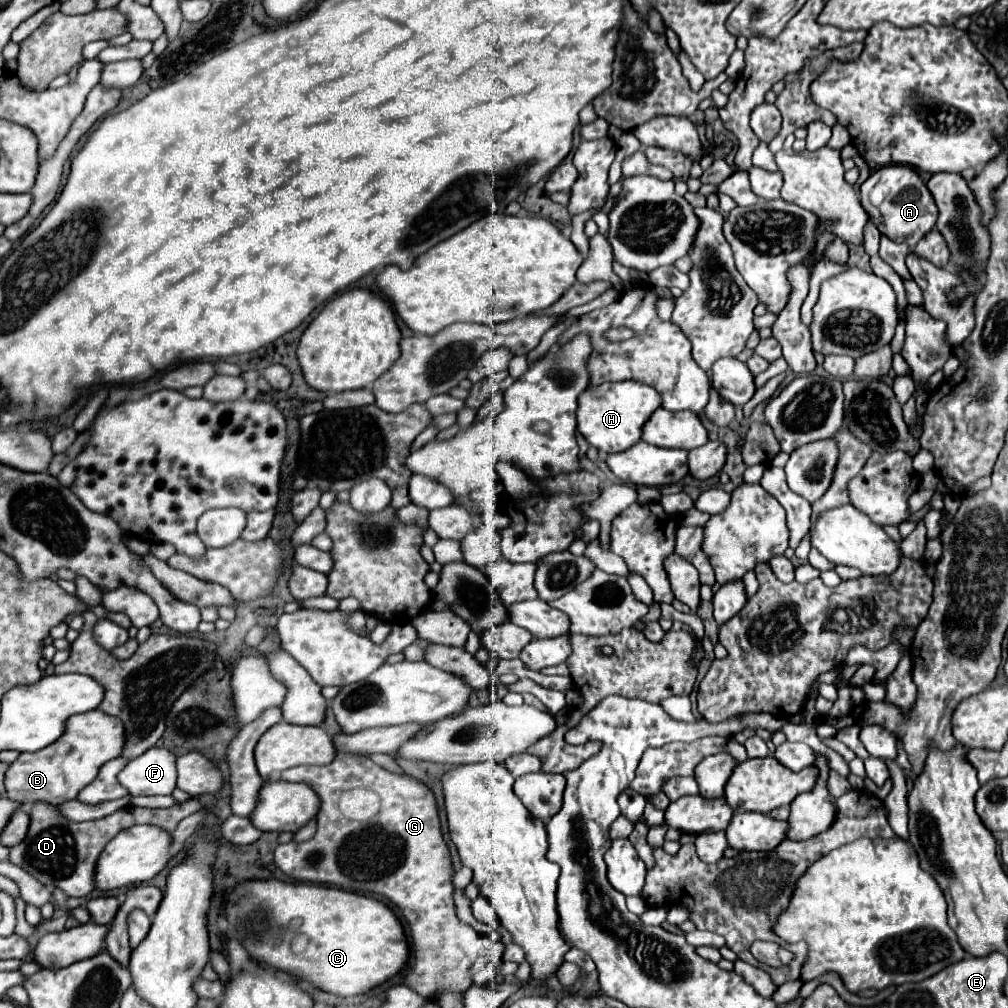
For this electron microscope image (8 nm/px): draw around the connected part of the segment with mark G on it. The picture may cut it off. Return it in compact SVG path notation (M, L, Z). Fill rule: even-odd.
M336 754L336 758L326 766L296 766L278 774L278 778L286 782L304 782L320 796L320 812L316 816L318 830L306 842L288 842L276 848L276 866L300 880L300 882L316 882L316 884L330 884L350 892L374 892L384 894L392 900L402 912L412 930L412 944L414 944L414 962L404 978L404 984L418 992L420 996L434 996L436 990L452 990L464 992L472 984L472 976L488 966L498 964L504 958L506 944L502 940L492 940L486 934L476 934L476 930L456 916L456 906L452 900L454 884L452 884L452 862L448 846L440 832L440 820L436 810L434 794L420 784L412 776L398 776L390 774L382 766L374 764L366 756L350 756L350 754ZM350 788L368 788L374 790L382 798L382 808L372 818L372 822L354 822L346 820L338 810L338 798L342 792Z

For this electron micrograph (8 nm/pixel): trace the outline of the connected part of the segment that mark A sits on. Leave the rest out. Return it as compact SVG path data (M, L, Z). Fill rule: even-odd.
M890 164L872 172L860 186L860 204L880 234L894 238L894 242L906 242L910 248L914 248L918 240L934 228L938 218L938 208L928 186L910 166Z

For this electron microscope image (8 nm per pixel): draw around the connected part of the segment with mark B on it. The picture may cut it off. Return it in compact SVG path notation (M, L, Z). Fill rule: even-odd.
M100 710L76 714L66 724L66 734L58 742L46 746L46 750L20 754L6 772L6 796L20 804L50 802L58 806L66 800L74 800L76 794L90 784L100 766L120 756L124 746L124 726L118 718L112 718Z

